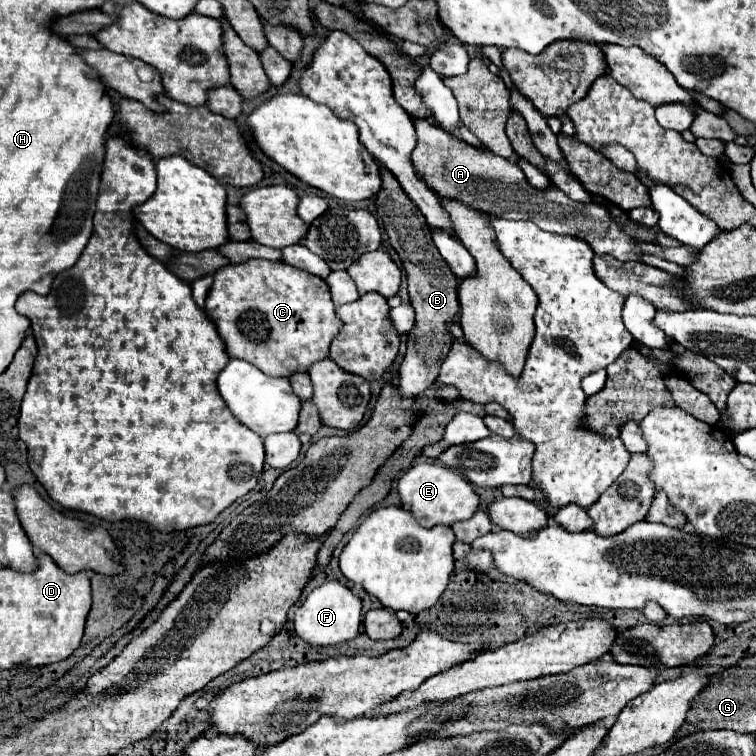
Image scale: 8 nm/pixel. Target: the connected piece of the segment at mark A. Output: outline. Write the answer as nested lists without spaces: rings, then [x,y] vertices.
[[[416,119],[414,125],[418,145],[412,151],[412,163],[420,179],[436,195],[454,197],[492,217],[528,219],[544,231],[584,239],[596,255],[612,255],[618,261],[640,261],[640,257],[644,255],[644,251],[640,249],[642,239],[628,235],[624,231],[624,225],[614,221],[614,217],[608,213],[606,205],[596,201],[588,205],[572,201],[564,191],[556,189],[556,185],[550,185],[548,189],[536,189],[526,181],[522,169],[510,159],[492,155],[492,151],[488,149],[482,149],[480,157],[478,147],[472,147],[466,141],[444,133],[444,129],[432,125],[426,119]]]

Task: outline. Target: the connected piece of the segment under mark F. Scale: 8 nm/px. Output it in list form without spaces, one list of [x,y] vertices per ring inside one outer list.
[[[326,581],[324,585],[316,587],[306,601],[298,607],[294,617],[294,629],[298,637],[308,641],[310,645],[336,645],[350,641],[358,635],[362,625],[362,603],[360,597],[354,595],[346,585],[340,581]]]

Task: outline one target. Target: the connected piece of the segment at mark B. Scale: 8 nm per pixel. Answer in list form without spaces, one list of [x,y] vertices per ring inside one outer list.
[[[382,169],[382,183],[382,191],[374,197],[376,211],[382,217],[390,245],[402,259],[408,277],[410,303],[416,313],[416,325],[408,333],[408,351],[400,367],[400,391],[404,397],[420,397],[438,377],[440,365],[454,343],[448,327],[456,321],[460,309],[458,277],[454,277],[452,269],[448,269],[448,263],[440,257],[432,241],[432,229],[424,221],[424,215],[416,209],[416,205],[412,205],[412,201],[408,201],[404,189],[388,169]]]

